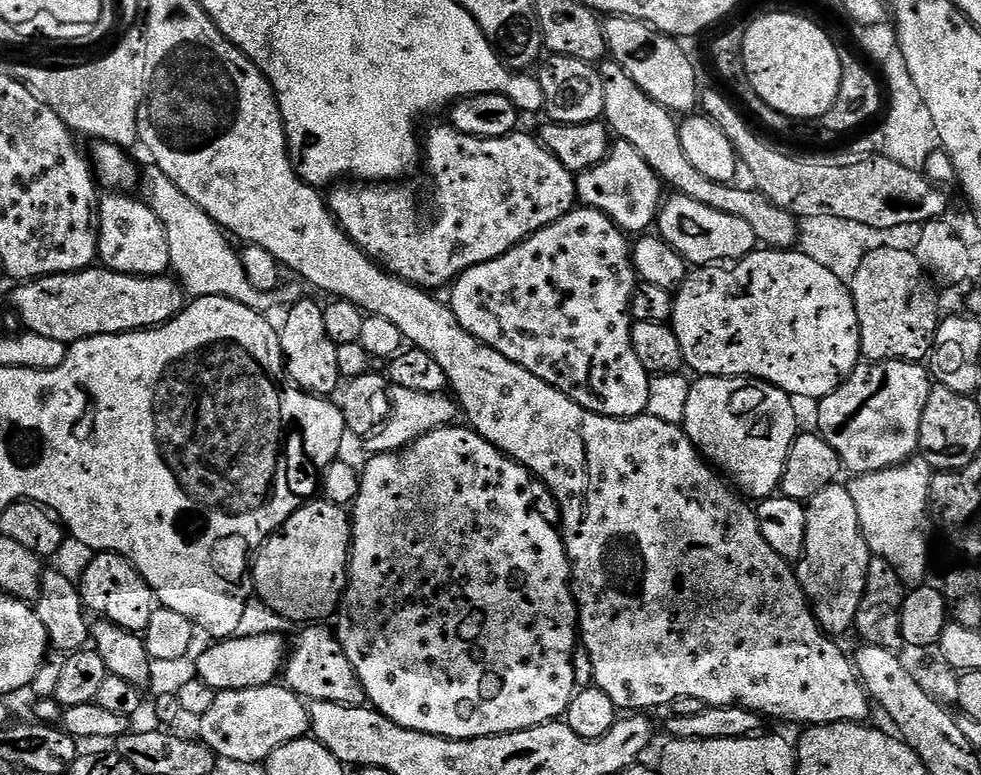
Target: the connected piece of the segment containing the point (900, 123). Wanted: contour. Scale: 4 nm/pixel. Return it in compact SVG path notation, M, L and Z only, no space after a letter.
M889 23L865 25L859 29L858 36L861 46L865 52L876 56L884 64L884 82L886 92L890 94L890 110L885 113L886 118L882 126L882 154L891 161L898 162L900 166L907 169L921 171L930 154L937 151L939 140L937 138L937 128L930 115L930 110L926 107L926 102L922 99L922 92L914 83L914 78L910 75L910 70L906 67L900 50L895 27Z

